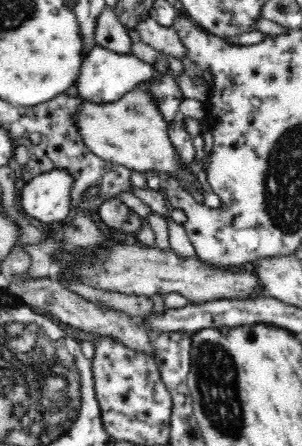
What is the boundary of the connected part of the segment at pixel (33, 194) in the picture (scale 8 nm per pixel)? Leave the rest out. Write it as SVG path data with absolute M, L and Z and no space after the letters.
M51 169L32 177L21 191L25 213L45 223L67 220L71 207L75 176L69 169Z

